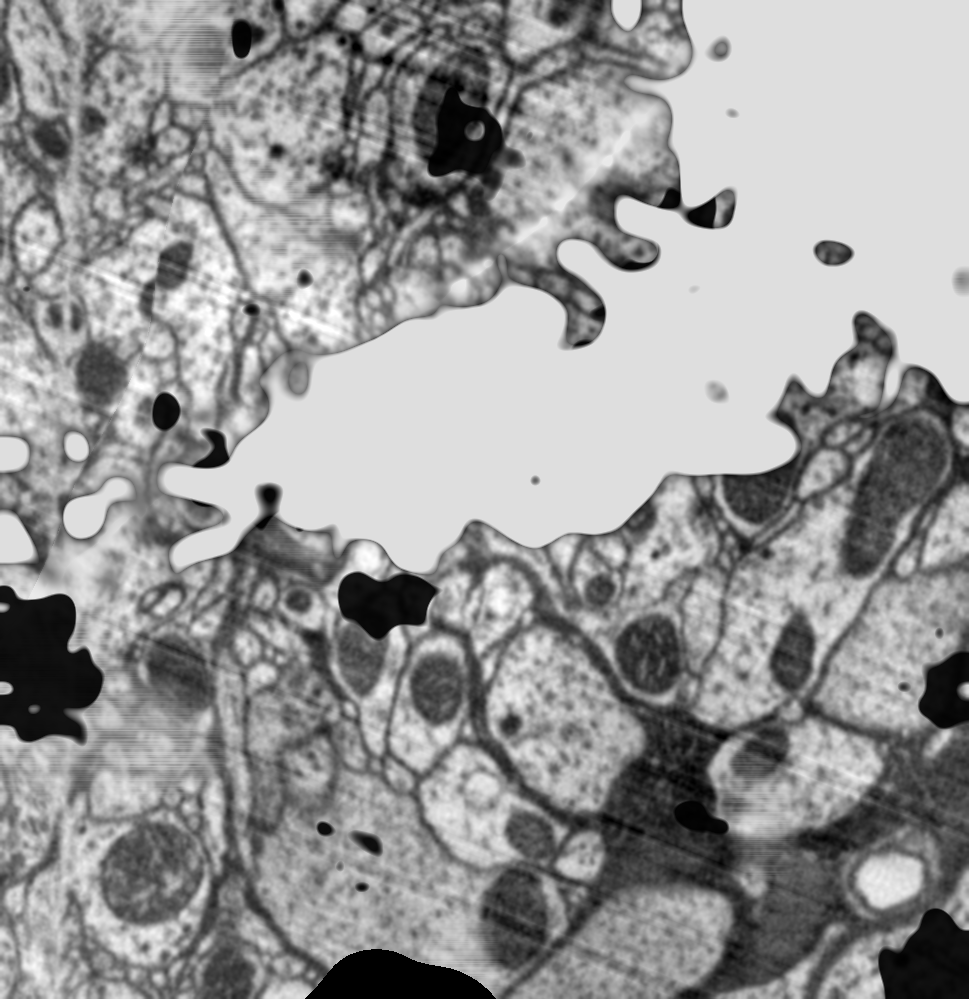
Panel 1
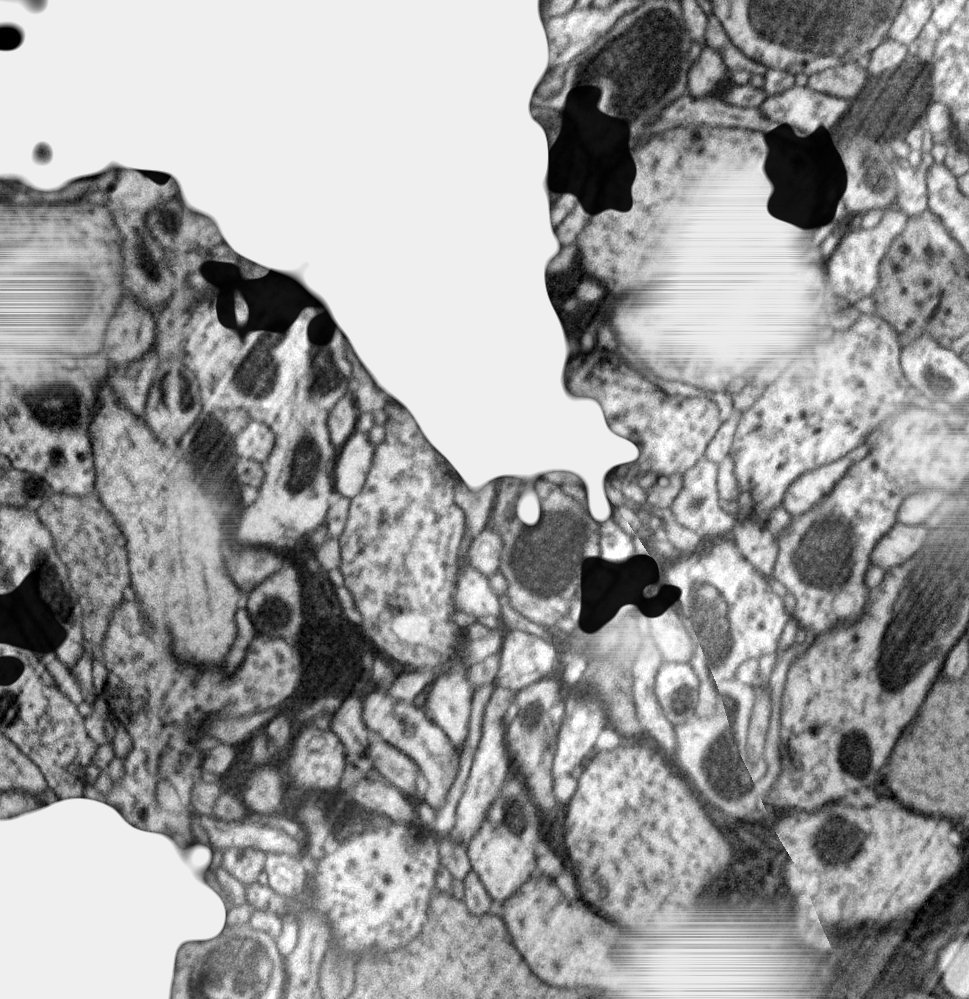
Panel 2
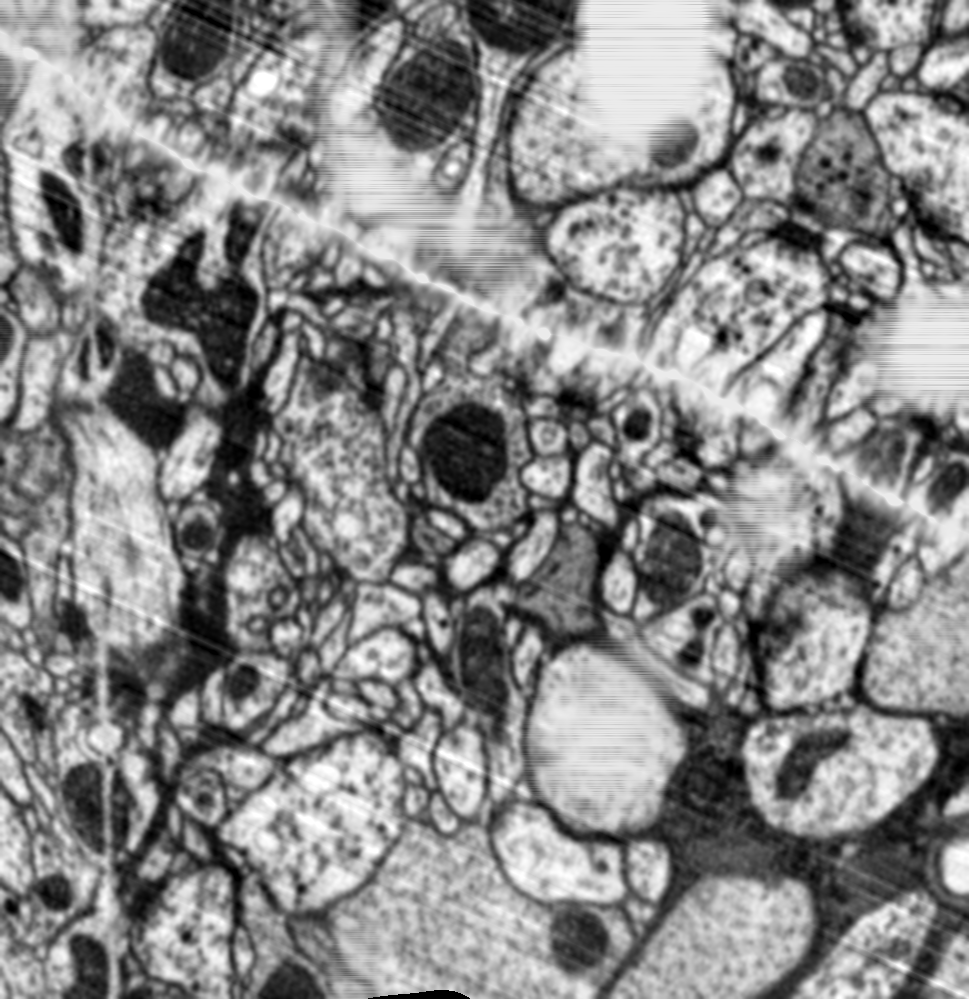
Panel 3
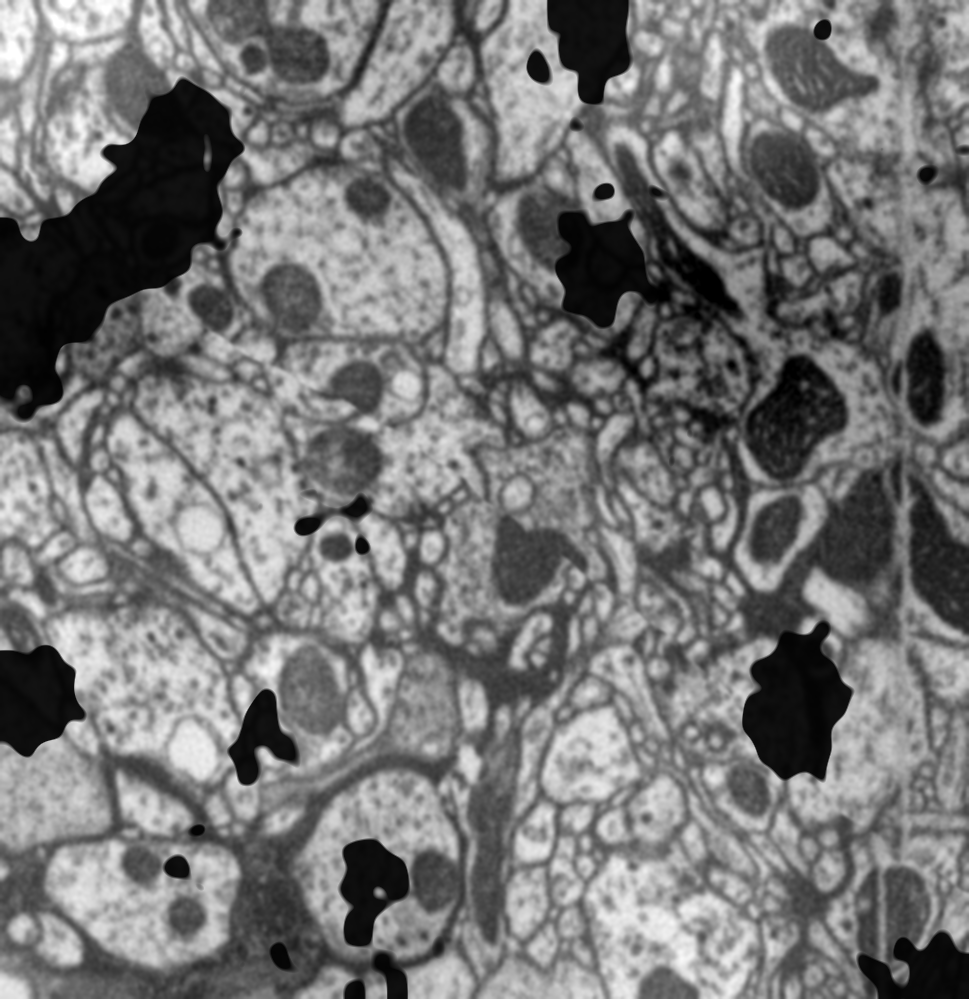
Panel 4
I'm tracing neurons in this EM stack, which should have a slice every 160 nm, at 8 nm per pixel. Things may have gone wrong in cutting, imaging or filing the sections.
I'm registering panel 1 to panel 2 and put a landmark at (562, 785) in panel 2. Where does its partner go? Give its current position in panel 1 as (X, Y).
(482, 680)

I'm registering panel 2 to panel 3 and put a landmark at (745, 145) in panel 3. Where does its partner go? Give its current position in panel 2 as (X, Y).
(838, 251)

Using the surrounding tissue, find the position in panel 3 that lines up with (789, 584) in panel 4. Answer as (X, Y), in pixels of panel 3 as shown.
(211, 464)

